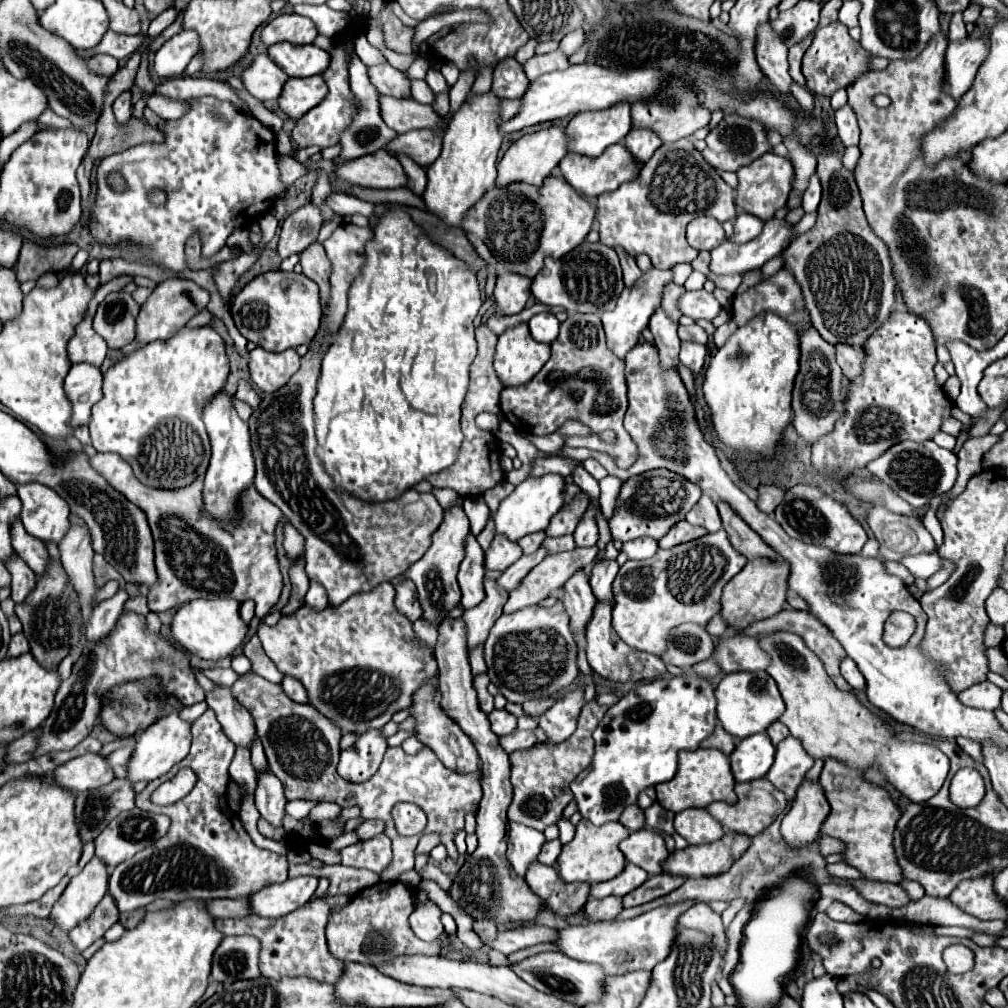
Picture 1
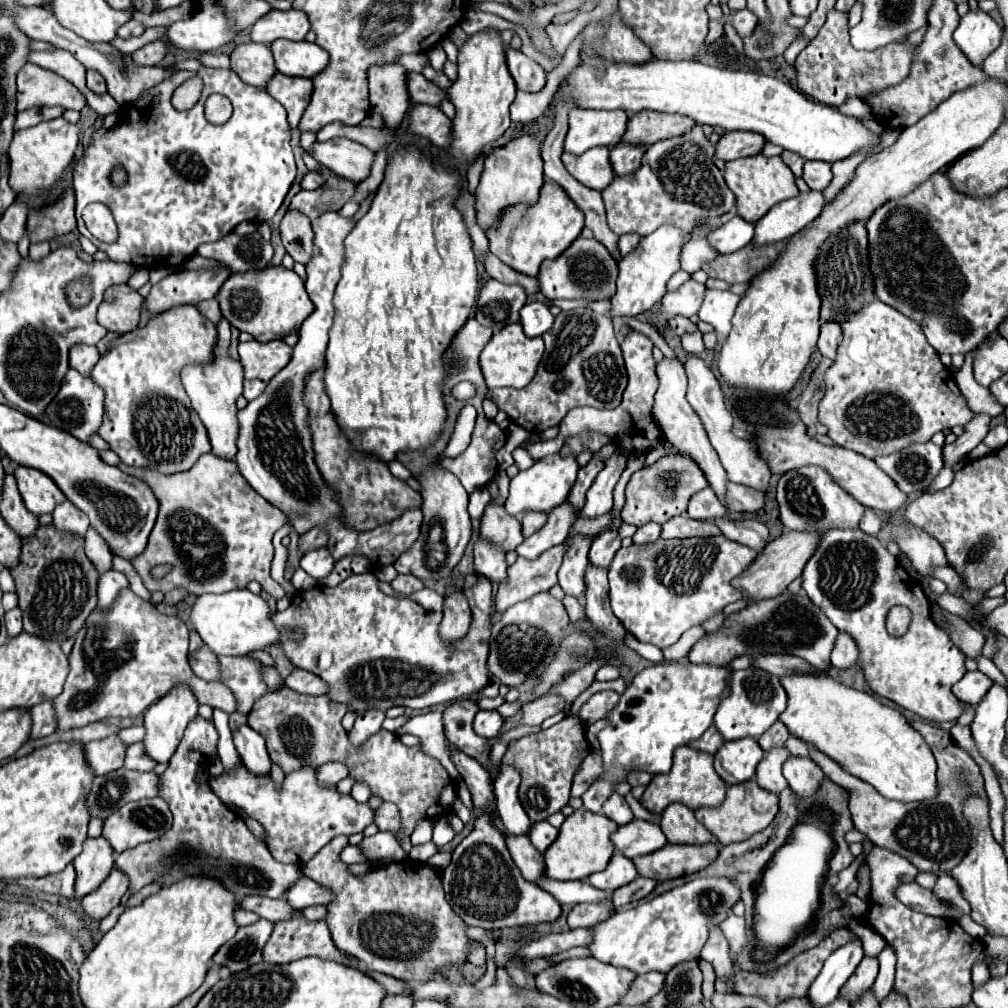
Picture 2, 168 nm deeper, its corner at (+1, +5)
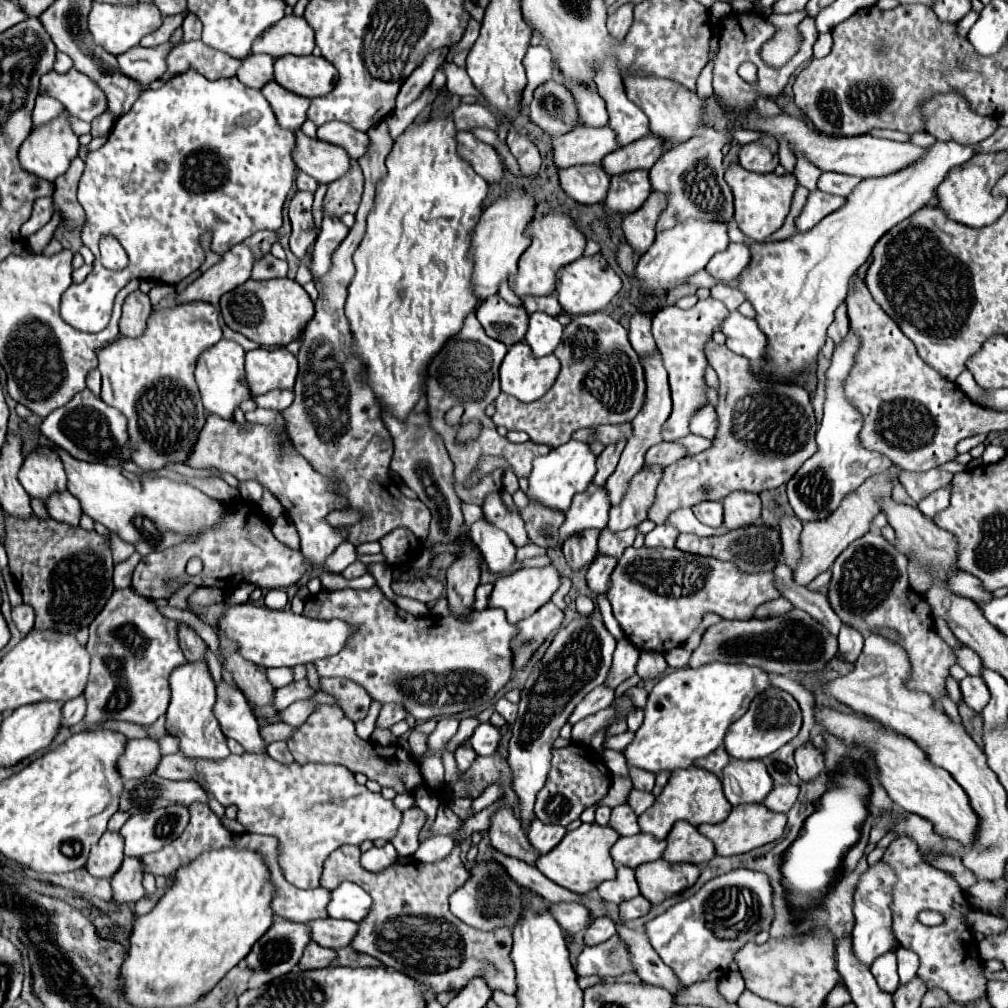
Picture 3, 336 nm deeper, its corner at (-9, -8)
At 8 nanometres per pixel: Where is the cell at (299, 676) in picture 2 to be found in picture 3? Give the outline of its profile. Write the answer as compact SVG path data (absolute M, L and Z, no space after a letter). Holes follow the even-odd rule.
M322 678L322 690L338 700L338 706L352 722L366 718L372 698L360 684L344 678Z

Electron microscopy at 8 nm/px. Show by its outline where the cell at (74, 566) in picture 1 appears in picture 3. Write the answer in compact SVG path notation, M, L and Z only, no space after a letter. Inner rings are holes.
M68 490L64 492L54 492L50 494L50 498L46 500L46 510L48 514L54 518L54 520L60 520L60 522L66 522L66 524L72 524L72 526L78 526L80 522L80 514L82 514L82 508L80 508L80 502L78 498L74 498Z

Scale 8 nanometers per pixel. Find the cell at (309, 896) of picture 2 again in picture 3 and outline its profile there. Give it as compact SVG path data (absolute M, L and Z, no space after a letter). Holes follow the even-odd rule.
M342 882L336 890L332 890L332 900L328 906L330 918L342 918L352 922L362 922L372 908L372 898L362 886L354 882Z

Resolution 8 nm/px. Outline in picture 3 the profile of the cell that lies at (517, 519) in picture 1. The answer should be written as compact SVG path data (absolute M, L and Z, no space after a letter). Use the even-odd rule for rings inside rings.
M572 438L566 444L552 448L546 456L534 458L534 470L530 474L528 498L538 500L544 506L566 512L570 508L574 494L586 490L586 486L592 482L594 474L596 474L596 456L592 454L590 444Z

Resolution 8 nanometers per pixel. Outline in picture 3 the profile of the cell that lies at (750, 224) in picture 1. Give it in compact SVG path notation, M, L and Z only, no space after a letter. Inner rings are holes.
M732 242L728 246L728 250L714 254L714 258L706 266L706 272L716 280L728 282L728 280L734 280L742 272L742 268L746 266L748 260L750 260L748 244L746 242L742 242L742 244Z

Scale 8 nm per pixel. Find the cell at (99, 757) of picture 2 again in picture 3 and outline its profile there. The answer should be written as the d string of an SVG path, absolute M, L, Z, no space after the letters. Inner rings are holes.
M142 738L142 740L130 740L126 746L126 752L122 754L118 762L118 770L124 780L142 778L156 770L160 762L160 746L154 738Z

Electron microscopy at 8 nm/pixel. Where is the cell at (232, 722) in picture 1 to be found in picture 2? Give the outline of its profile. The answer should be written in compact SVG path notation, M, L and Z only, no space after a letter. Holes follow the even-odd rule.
M202 645L202 649L196 651L194 655L190 655L188 661L190 661L192 671L200 679L204 679L204 681L218 681L218 683L222 681L222 669L220 669L218 657L212 655L212 651L206 645Z

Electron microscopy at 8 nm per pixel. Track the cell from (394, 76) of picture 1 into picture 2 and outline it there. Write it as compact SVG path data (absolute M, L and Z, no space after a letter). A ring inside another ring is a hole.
M408 73L406 79L406 87L408 87L408 95L412 103L428 103L428 105L438 105L444 97L444 91L434 85L432 81L428 81L424 75L420 73Z

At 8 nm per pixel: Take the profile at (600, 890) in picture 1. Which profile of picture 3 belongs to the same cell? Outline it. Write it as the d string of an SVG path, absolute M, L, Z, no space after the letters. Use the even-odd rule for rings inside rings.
M618 866L618 876L614 880L602 882L598 886L598 894L606 902L614 902L614 904L620 904L624 900L638 896L640 890L638 890L638 882L634 878L634 870L626 868L626 866Z

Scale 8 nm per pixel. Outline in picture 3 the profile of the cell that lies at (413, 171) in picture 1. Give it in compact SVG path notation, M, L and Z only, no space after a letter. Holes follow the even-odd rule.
M504 281L500 284L498 294L510 304L522 306L521 300L518 296L516 296L516 294L513 293L513 291L510 290L507 281Z

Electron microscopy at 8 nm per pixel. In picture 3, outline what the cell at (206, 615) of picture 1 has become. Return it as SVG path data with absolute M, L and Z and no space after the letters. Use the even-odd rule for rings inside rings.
M240 604L228 608L220 620L218 628L238 642L238 650L244 658L264 668L278 666L296 666L296 664L314 664L320 658L338 654L348 638L356 632L354 626L342 620L314 620L292 610L270 610L258 608L252 604Z

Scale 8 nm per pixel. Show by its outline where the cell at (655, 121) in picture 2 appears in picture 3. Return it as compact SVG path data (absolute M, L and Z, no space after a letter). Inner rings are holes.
M648 134L648 138L642 138L640 142L622 146L606 154L600 166L608 176L618 176L632 170L650 170L650 166L658 160L662 150L664 150L664 142L660 144L660 138L656 138L654 134Z

